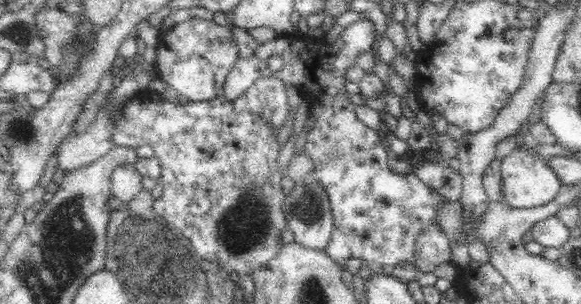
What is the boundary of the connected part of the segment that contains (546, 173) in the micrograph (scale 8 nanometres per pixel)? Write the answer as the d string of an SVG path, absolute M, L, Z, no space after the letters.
M517 147L502 159L501 195L513 209L531 209L553 201L563 186L544 158L528 147Z

